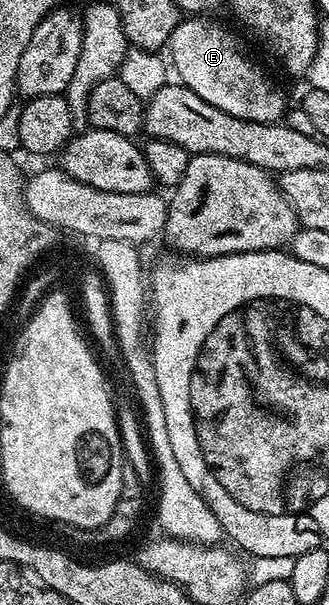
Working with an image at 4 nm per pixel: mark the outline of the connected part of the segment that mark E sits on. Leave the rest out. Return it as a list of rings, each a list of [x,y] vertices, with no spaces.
[[[191,16],[173,28],[173,36],[166,49],[171,50],[169,62],[174,77],[176,74],[182,85],[197,92],[197,96],[213,104],[213,108],[229,112],[229,116],[254,122],[279,122],[289,106],[282,92],[239,51],[238,40],[225,27],[203,20],[202,17]]]

